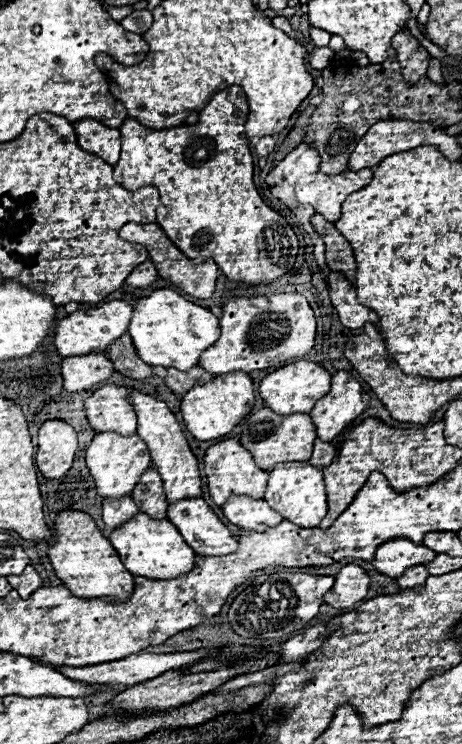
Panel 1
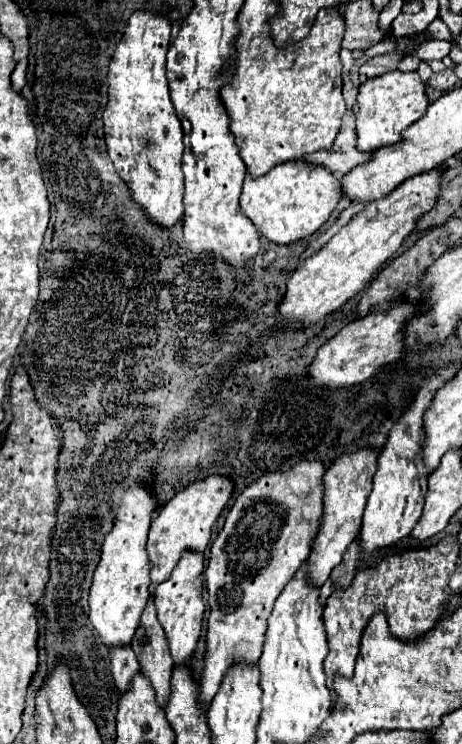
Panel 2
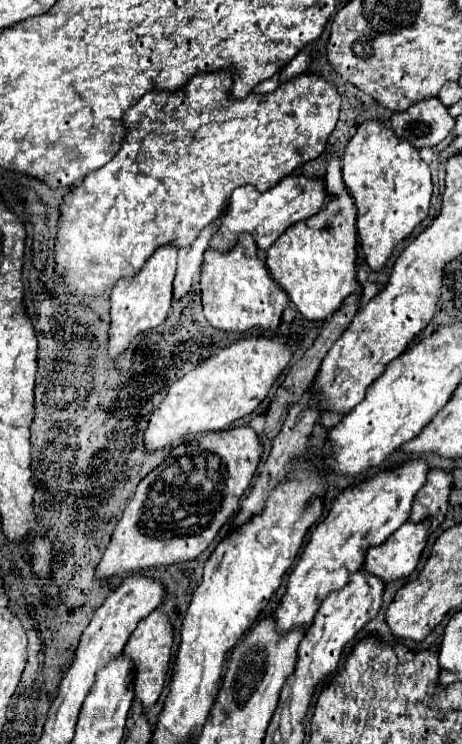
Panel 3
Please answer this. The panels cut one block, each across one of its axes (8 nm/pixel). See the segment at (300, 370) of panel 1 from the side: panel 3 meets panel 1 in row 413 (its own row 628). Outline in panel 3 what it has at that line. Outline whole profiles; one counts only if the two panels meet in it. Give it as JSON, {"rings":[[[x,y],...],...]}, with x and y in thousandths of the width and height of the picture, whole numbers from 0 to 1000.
{"rings":[[[892,618],[848,634],[827,634],[788,651],[753,656],[723,672],[710,694],[675,712],[671,726],[623,777],[619,798],[593,820],[597,847],[610,855],[641,844],[667,847],[701,804],[723,793],[740,793],[740,788],[758,782],[758,772],[779,766],[792,739],[827,731],[883,699],[896,664],[918,653],[922,637],[922,621]]]}

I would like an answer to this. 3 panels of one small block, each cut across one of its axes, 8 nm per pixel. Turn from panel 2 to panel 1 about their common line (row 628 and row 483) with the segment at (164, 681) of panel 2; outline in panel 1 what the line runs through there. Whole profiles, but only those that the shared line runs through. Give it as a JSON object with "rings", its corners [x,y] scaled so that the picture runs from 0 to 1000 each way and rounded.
{"rings":[[[333,626],[307,637],[307,642],[299,645],[299,653],[286,659],[286,669],[299,677],[303,688],[316,688],[338,699],[359,696],[364,672],[351,656],[351,642]]]}

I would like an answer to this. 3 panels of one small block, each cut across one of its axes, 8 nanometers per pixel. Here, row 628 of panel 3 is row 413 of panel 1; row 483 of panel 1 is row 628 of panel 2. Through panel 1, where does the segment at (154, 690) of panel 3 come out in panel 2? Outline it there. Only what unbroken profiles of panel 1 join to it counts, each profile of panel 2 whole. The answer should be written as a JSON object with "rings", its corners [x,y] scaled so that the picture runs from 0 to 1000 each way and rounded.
{"rings":[[[398,742],[390,755],[381,758],[372,774],[338,788],[333,793],[333,815],[342,823],[342,836],[351,839],[368,879],[381,892],[398,892],[411,879],[424,871],[424,863],[433,858],[437,847],[437,831],[442,831],[442,809],[437,809],[437,769],[442,769],[442,745],[433,742]]]}

